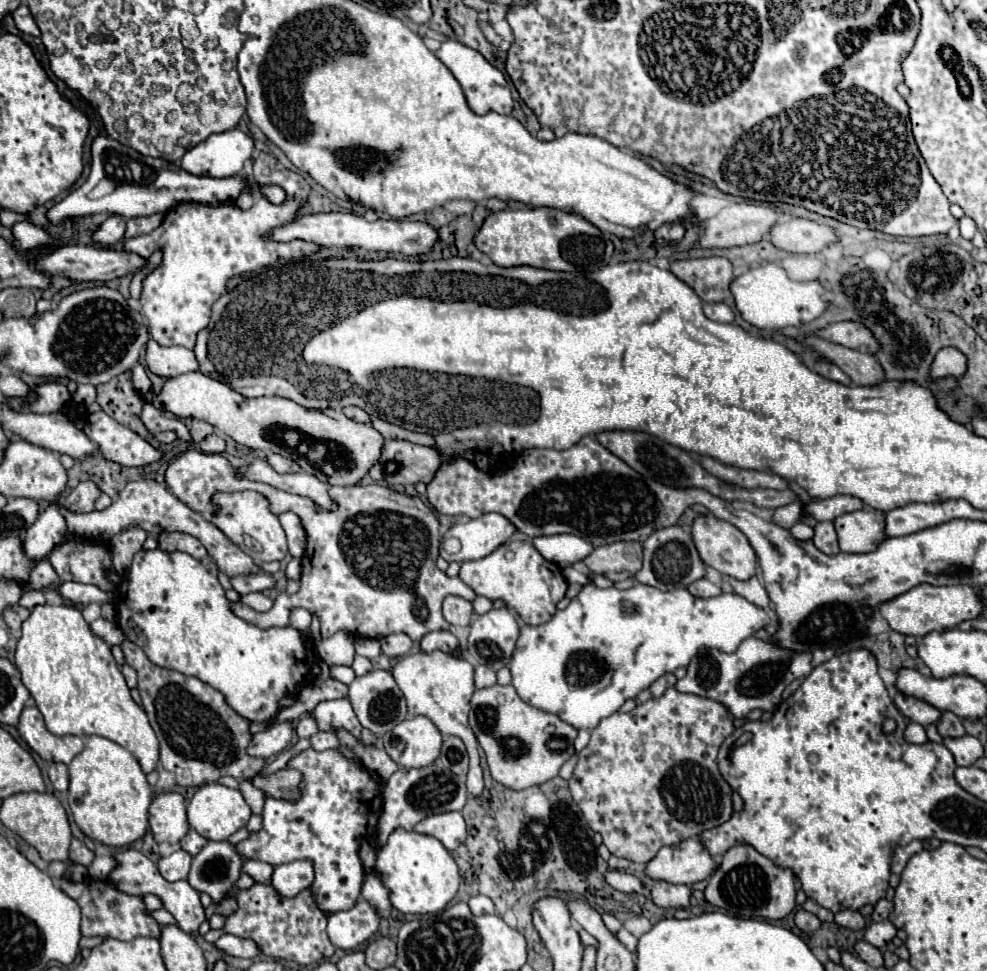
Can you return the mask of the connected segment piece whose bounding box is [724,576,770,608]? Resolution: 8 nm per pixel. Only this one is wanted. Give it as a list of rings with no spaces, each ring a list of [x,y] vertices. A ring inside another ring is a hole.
[[[724,576],[724,580],[732,586],[732,590],[734,590],[738,596],[744,596],[746,600],[752,600],[752,604],[756,604],[756,606],[760,606],[760,608],[770,606],[768,592],[766,592],[766,588],[760,584],[760,580],[758,580],[756,576],[752,576],[752,578],[746,580],[746,582],[732,580],[730,576]]]

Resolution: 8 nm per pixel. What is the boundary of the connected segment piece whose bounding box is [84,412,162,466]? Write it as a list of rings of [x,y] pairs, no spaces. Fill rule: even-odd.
[[[104,412],[90,414],[84,432],[98,446],[106,460],[112,460],[120,466],[146,466],[162,458],[160,448],[154,448],[148,440],[118,424]]]

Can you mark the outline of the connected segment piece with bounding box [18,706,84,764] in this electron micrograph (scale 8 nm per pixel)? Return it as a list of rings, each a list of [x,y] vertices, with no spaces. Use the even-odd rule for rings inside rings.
[[[34,706],[22,710],[18,732],[22,740],[46,762],[70,764],[72,758],[84,748],[80,736],[56,736],[48,732],[40,710]]]

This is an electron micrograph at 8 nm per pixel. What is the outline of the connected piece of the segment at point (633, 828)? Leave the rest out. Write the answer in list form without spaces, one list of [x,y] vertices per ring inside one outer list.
[[[672,686],[660,698],[636,706],[632,712],[614,712],[600,720],[592,730],[588,746],[578,754],[578,764],[568,780],[572,798],[580,804],[588,826],[602,836],[604,846],[614,856],[648,864],[662,846],[696,838],[702,830],[716,828],[732,818],[732,788],[716,764],[718,750],[732,732],[734,718],[724,704],[678,692]]]

